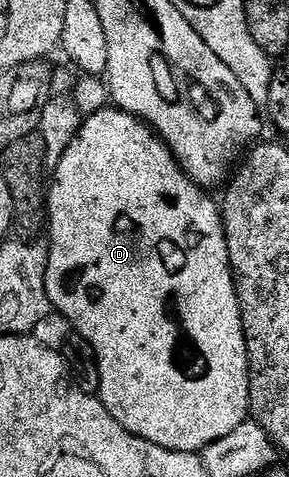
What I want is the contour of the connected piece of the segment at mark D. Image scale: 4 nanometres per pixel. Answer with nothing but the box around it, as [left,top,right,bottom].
[45,107,251,453]

